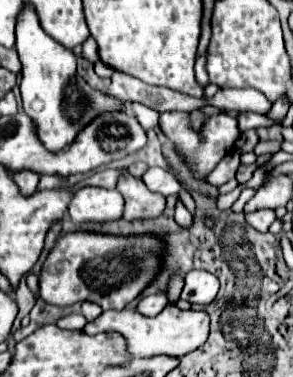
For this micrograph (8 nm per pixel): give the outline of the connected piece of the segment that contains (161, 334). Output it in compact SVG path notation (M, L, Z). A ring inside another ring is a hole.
M170 304L166 306L158 316L142 316L136 310L106 310L102 312L94 322L88 322L84 326L84 332L94 336L98 332L124 332L124 338L128 342L128 354L134 358L152 358L152 356L172 356L172 358L182 358L184 354L200 348L206 338L208 338L208 324L210 318L204 310L180 310L178 306Z

